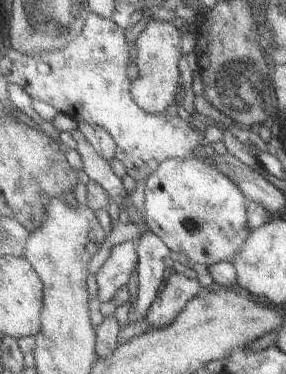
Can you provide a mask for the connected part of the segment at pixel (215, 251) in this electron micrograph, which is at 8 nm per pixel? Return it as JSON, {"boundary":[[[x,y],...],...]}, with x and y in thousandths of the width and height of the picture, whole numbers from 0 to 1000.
{"boundary":[[[727,425],[584,428],[528,465],[510,503],[503,588],[598,671],[727,717],[766,701],[815,703],[846,676],[885,620],[871,586],[881,540],[829,487],[738,444]]]}

